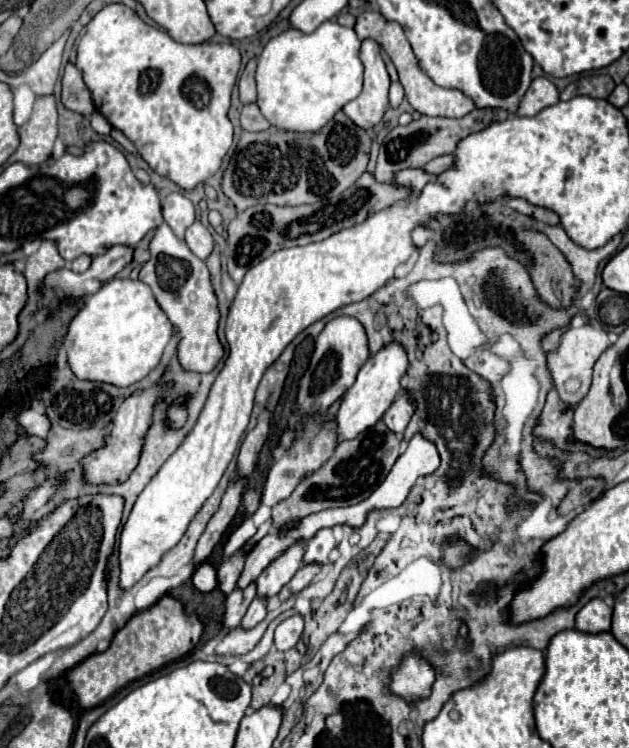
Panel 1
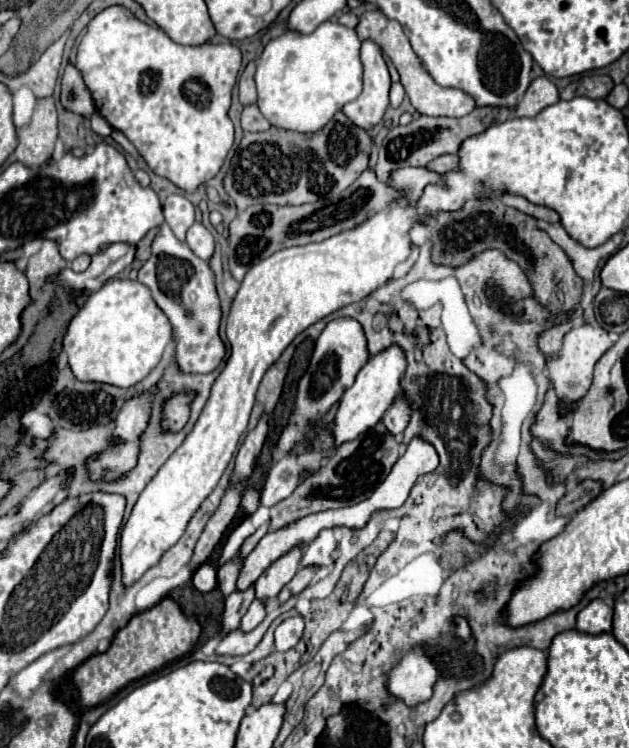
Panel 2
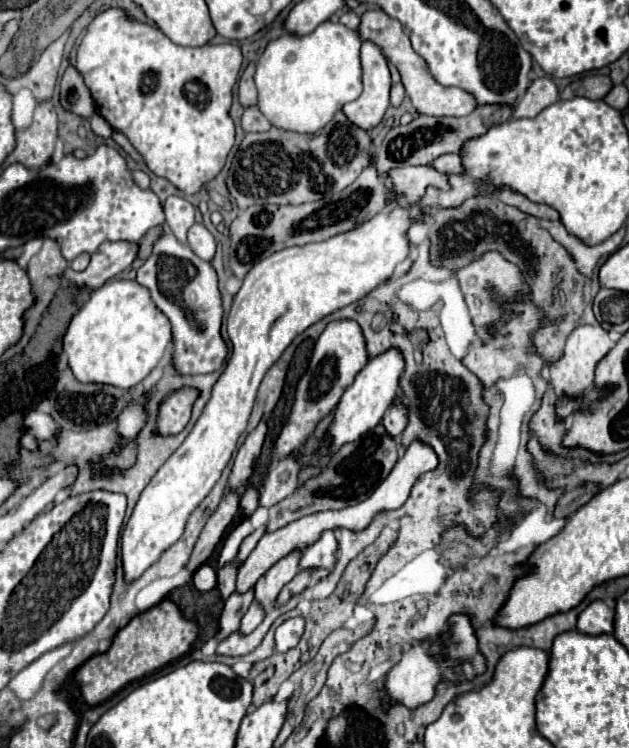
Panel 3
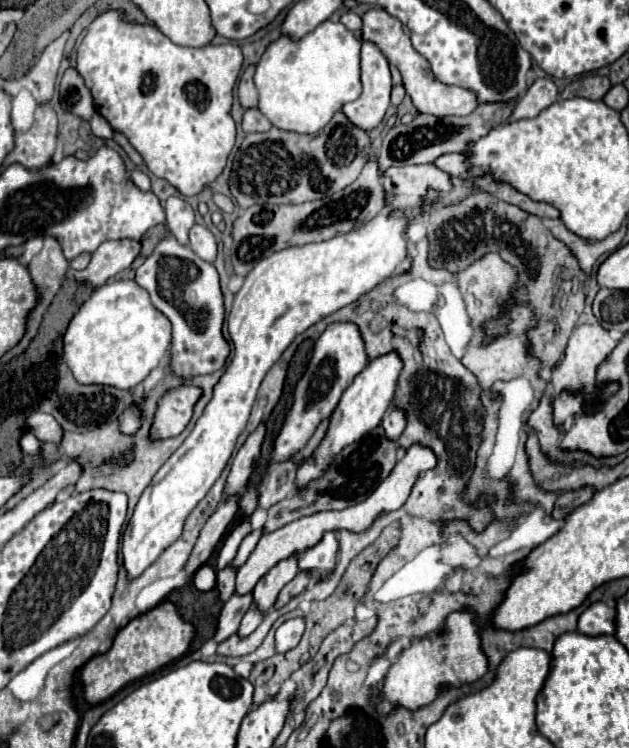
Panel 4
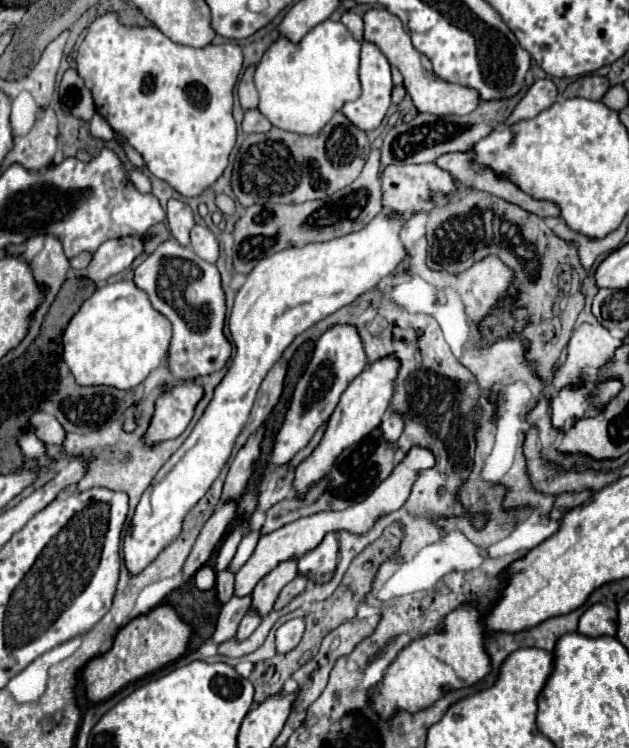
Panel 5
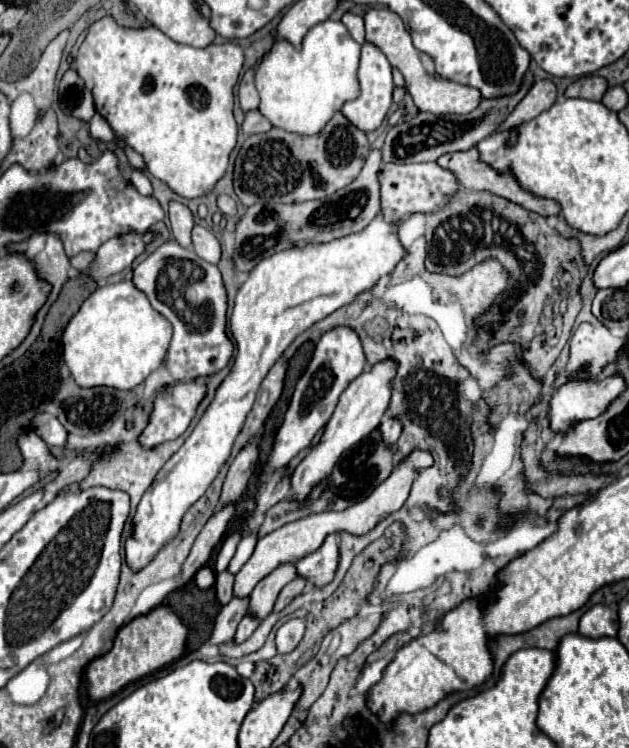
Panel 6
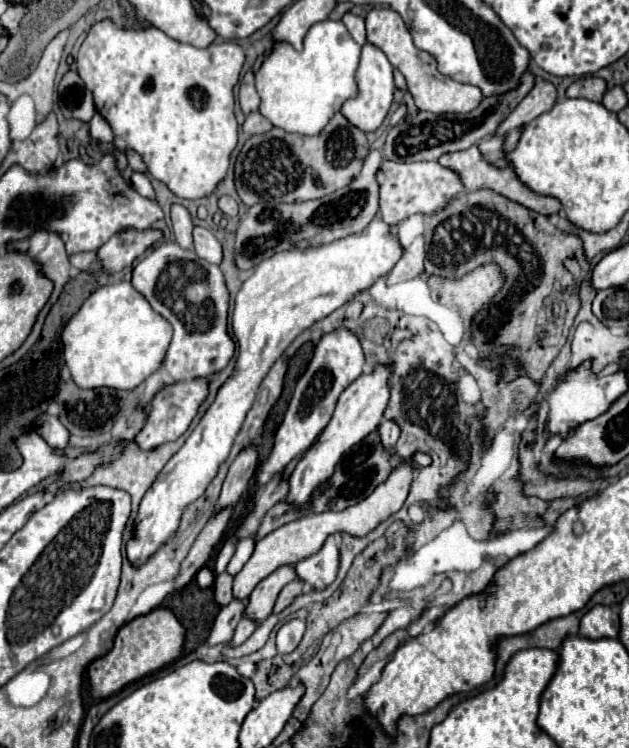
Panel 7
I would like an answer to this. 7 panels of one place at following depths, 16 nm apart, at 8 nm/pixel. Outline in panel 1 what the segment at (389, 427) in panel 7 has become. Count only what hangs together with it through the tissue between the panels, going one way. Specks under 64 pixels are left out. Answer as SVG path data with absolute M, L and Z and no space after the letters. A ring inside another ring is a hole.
M400 392L400 394L396 396L396 400L392 402L392 406L388 408L388 412L384 414L382 422L388 426L390 432L400 434L400 432L404 432L404 428L408 426L408 420L410 420L412 412L414 412L414 402L412 402L412 398L408 396L408 392Z

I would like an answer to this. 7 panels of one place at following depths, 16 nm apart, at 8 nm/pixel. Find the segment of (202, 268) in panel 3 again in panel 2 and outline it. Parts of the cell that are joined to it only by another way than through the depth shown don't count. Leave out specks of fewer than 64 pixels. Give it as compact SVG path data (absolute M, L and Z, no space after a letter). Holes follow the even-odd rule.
M168 224L160 226L160 232L152 244L152 256L142 264L138 270L138 282L148 286L152 292L152 298L156 306L168 316L172 328L174 328L174 340L176 340L176 364L180 372L184 374L208 374L214 372L226 358L226 346L220 338L220 320L222 320L222 308L220 308L220 296L216 290L216 276L208 262L200 260L184 242L180 242Z

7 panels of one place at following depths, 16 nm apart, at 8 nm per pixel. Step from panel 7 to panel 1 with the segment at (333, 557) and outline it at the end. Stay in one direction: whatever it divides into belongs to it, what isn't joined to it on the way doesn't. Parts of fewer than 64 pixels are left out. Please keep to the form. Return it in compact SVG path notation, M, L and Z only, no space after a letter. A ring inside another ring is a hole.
M324 528L324 532L318 532L308 544L306 544L306 552L302 558L302 564L320 564L326 566L330 564L330 552L336 548L336 540L332 536L330 528Z

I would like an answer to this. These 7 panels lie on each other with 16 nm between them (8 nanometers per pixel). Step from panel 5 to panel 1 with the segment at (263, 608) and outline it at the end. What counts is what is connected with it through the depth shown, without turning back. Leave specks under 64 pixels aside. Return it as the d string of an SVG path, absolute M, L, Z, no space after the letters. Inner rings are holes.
M296 544L296 548L288 548L284 556L276 558L262 574L260 580L256 580L256 596L270 600L276 596L284 584L292 580L292 576L298 572L302 564L302 554L304 554L304 544Z

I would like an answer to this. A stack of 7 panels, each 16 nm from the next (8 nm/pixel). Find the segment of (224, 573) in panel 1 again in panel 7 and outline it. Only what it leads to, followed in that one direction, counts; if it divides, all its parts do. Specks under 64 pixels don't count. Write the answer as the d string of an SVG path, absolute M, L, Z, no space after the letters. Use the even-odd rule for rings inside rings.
M220 574L214 580L214 600L218 606L228 606L232 602L232 576L230 574Z

